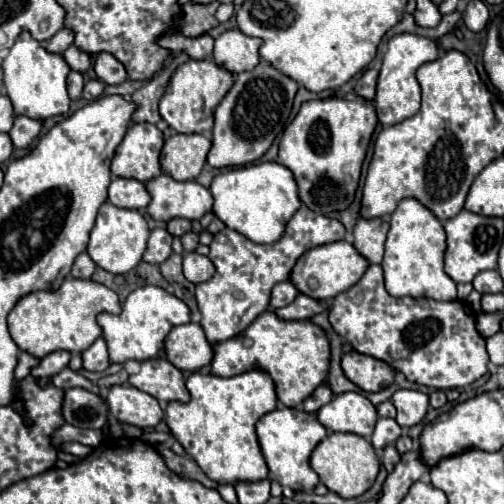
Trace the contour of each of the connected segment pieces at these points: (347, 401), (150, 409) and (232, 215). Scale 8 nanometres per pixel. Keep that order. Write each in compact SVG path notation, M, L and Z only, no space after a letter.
M343 392L319 408L317 418L333 432L353 432L369 438L373 434L373 424L377 422L377 410L363 394Z
M131 384L111 386L107 394L107 404L111 416L115 416L119 422L127 422L139 428L157 426L163 418L161 404L151 394L145 394Z
M255 162L255 164L247 164L241 168L231 168L227 172L221 172L213 178L211 182L211 194L213 194L213 214L227 226L237 230L239 234L243 234L245 238L249 238L255 244L271 244L275 240L279 240L283 236L285 224L289 222L289 218L299 210L301 202L297 196L297 184L293 180L293 174L277 164L277 162Z

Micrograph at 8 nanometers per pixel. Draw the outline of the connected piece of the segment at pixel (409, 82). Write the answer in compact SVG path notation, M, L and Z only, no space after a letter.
M397 34L387 42L387 52L383 58L383 66L377 80L377 96L375 96L375 108L379 122L383 126L397 124L405 118L411 118L419 112L421 106L421 88L415 78L415 72L421 64L437 58L437 46L433 40L417 36L417 34Z

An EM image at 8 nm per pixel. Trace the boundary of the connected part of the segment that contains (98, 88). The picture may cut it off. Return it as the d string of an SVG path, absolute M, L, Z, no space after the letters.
M89 80L85 84L85 88L83 88L83 98L89 100L89 102L95 100L95 98L99 98L101 92L103 92L103 88L105 88L105 84L101 80Z

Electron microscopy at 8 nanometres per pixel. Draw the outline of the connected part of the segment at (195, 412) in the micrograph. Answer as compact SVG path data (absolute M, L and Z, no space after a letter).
M247 370L243 374L231 376L231 378L221 378L215 374L205 374L205 372L193 372L187 378L187 390L191 394L191 400L185 402L169 402L167 410L165 410L165 420L169 424L171 434L181 442L181 446L185 448L185 452L203 468L203 472L215 480L215 482L229 482L235 484L239 480L249 480L249 482L257 482L269 476L269 468L267 462L261 454L261 446L257 440L257 432L255 432L255 422L277 408L277 392L275 392L275 384L273 378L269 376L269 372L265 370Z

